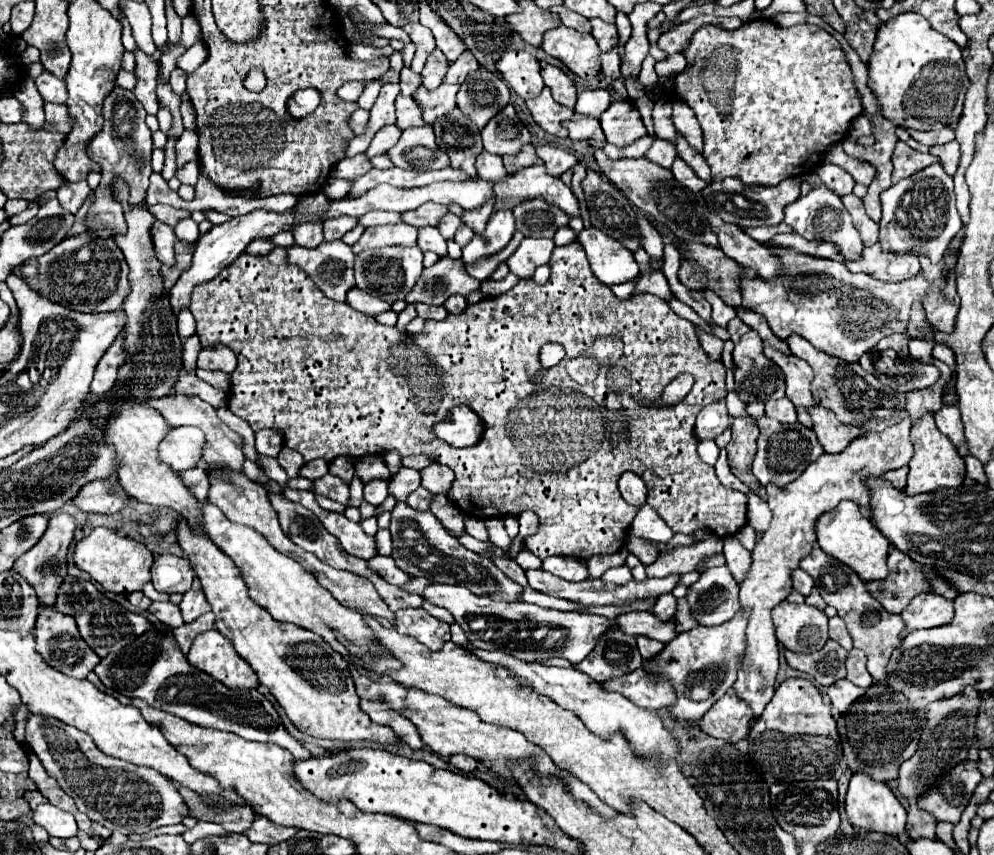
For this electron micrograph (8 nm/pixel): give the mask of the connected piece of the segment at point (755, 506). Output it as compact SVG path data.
M749 492L749 504L747 504L747 524L755 532L765 532L771 522L771 510L769 506L753 492Z

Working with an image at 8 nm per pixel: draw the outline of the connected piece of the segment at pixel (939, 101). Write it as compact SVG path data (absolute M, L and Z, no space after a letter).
M903 12L889 22L883 22L877 30L877 40L867 62L869 68L869 88L873 90L881 114L901 128L913 130L939 130L959 120L963 112L965 92L969 86L965 74L965 62L961 56L961 48L953 44L947 36L941 36L937 30L929 26L929 22L915 12Z

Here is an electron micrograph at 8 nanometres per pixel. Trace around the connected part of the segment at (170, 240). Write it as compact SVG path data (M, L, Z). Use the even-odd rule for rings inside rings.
M155 222L153 226L151 226L151 240L153 240L155 256L159 262L173 266L175 264L175 250L173 250L175 232L171 226L167 226L163 222ZM153 226L155 226L155 230L153 230Z

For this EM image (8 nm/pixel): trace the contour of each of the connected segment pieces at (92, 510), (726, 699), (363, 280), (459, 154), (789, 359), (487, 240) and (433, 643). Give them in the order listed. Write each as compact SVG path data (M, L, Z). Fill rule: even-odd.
M95 480L85 484L73 498L73 504L85 514L115 514L131 504L125 490L117 494L107 492L107 480Z
M735 690L717 700L699 720L699 730L713 738L723 738L727 742L739 742L749 734L749 722L755 718L753 710L737 698Z
M389 246L363 250L355 256L355 284L367 294L373 294L389 304L403 300L423 270L423 254L417 246Z
M453 108L449 114L433 122L433 130L437 146L449 154L451 166L465 170L469 176L477 176L475 156L483 152L477 126L473 126L473 122L459 108Z
M765 344L765 354L783 370L787 378L787 398L795 404L799 422L807 428L813 428L813 420L809 416L809 408L817 406L817 400L811 394L813 370L803 360L795 356L783 356L781 352L773 350L769 344Z
M495 210L487 220L481 234L475 234L469 244L463 246L463 262L471 264L483 256L491 256L507 246L515 232L515 220L511 210Z
M407 608L395 614L395 628L401 634L417 638L429 650L441 650L449 642L449 624L433 618L423 608Z

